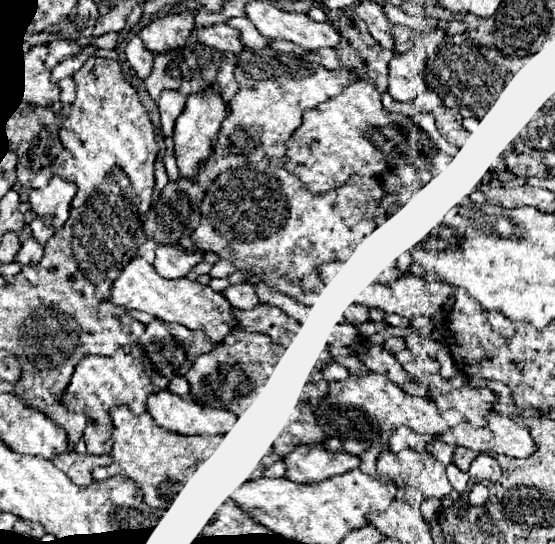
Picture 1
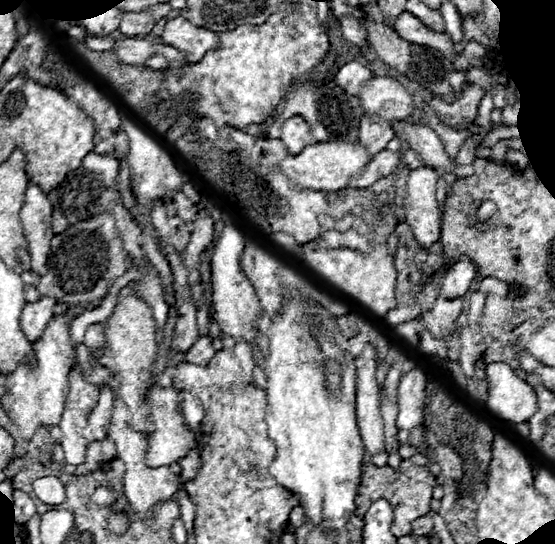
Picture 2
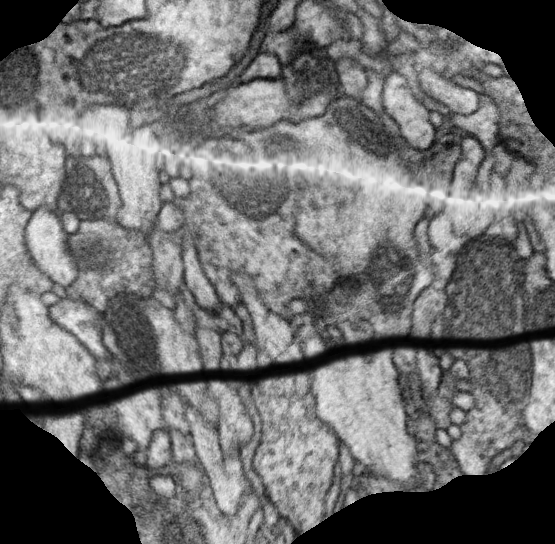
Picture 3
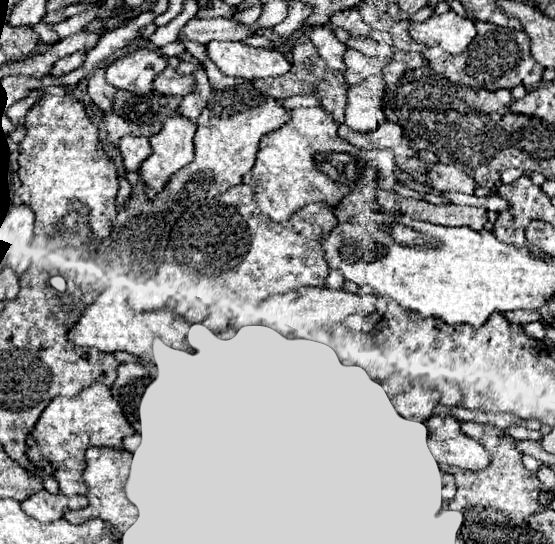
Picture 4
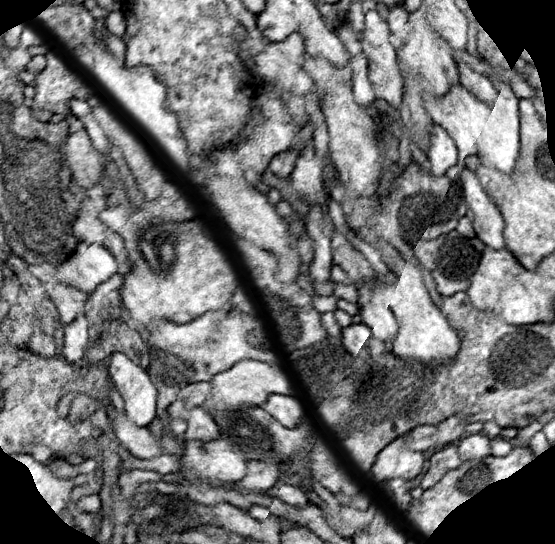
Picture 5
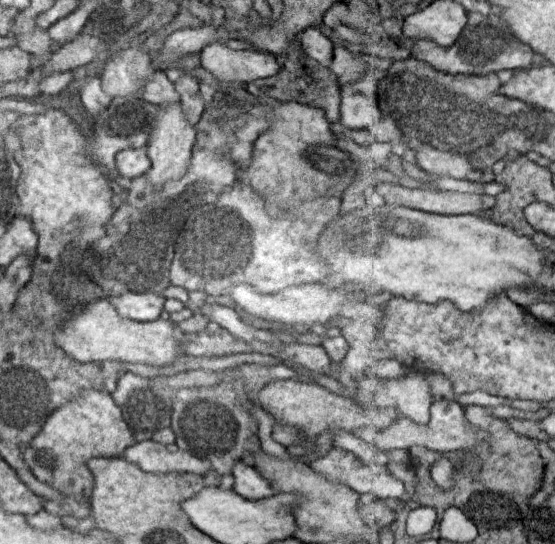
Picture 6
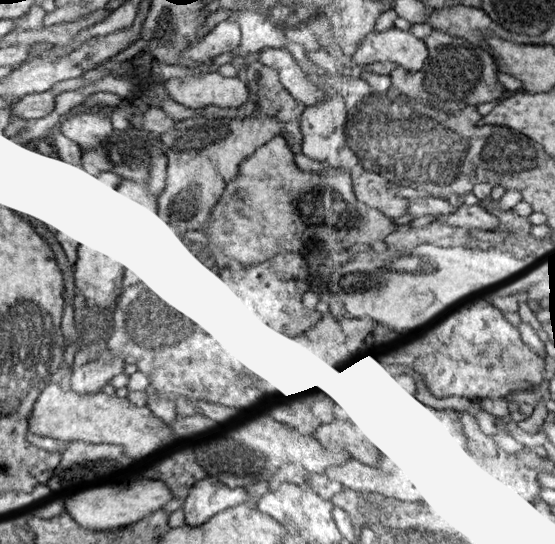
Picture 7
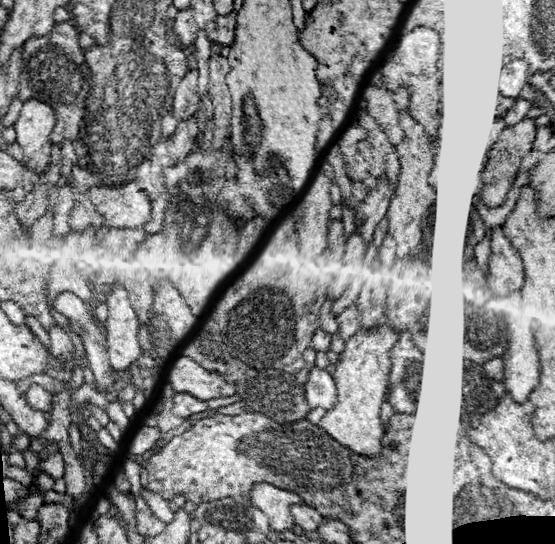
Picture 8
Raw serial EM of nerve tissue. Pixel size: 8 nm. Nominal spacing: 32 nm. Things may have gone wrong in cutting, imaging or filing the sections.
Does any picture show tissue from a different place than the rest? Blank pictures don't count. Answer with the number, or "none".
none

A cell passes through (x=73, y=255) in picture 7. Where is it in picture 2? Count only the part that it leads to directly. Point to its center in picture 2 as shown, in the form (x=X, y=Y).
(x=296, y=134)

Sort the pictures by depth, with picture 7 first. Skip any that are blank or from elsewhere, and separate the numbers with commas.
7, 3, 1, 8, 4, 5, 6, 2

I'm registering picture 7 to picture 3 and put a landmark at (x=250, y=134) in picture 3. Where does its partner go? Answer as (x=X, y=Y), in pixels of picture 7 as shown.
(x=124, y=278)

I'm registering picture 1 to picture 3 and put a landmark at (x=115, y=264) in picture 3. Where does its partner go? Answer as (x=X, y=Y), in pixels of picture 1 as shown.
(x=251, y=374)

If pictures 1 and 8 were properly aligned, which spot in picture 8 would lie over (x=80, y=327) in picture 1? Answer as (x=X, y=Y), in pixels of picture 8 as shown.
(x=464, y=486)

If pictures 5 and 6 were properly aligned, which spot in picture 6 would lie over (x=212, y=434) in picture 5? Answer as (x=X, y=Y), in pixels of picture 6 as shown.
(x=149, y=94)

